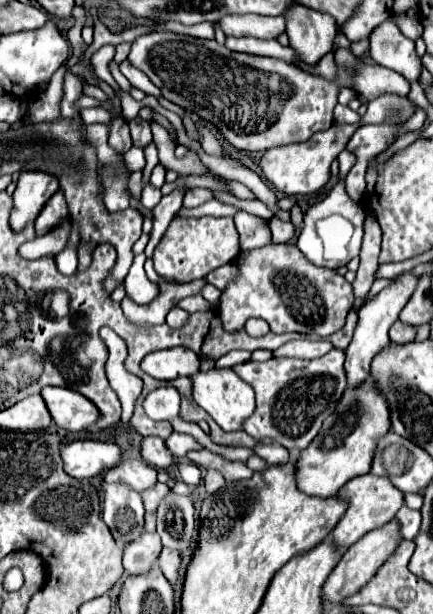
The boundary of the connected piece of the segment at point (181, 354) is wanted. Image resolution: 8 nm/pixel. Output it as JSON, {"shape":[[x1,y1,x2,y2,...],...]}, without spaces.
{"shape":[[185,346,155,350,141,360,141,369,155,379,171,381,199,372,199,356]]}

